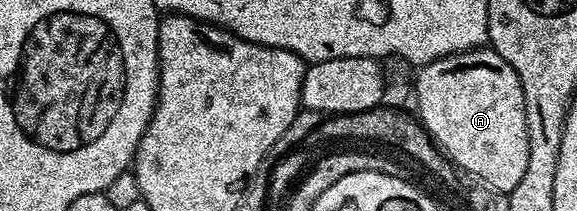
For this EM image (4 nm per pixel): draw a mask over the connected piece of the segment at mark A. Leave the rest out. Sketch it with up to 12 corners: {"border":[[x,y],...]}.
{"border":[[495,50],[421,67],[417,117],[459,171],[528,168],[520,76]]}

